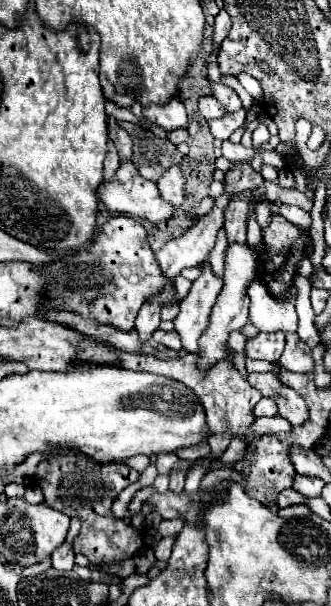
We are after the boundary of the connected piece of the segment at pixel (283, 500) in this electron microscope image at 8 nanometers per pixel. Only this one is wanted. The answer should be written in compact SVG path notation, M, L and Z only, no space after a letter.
M288 488L288 490L282 490L280 496L278 496L278 506L284 508L284 506L290 506L290 504L304 504L306 498L302 494L298 494L296 490Z

